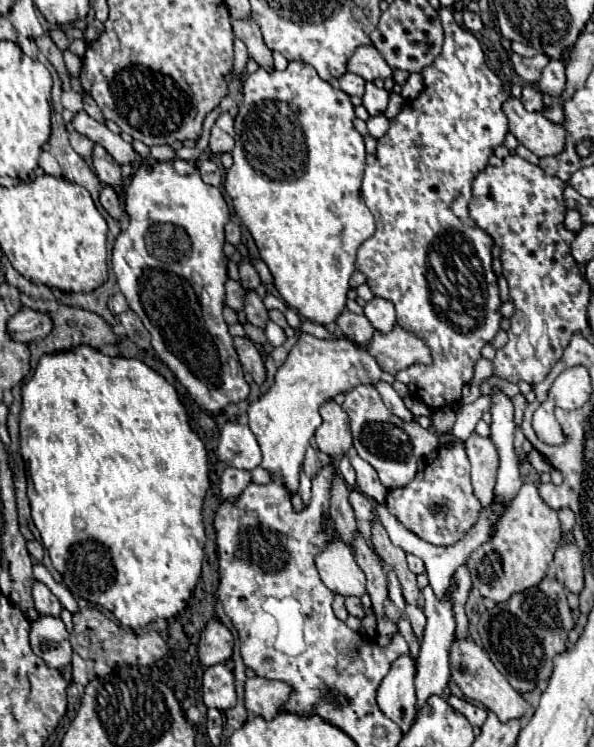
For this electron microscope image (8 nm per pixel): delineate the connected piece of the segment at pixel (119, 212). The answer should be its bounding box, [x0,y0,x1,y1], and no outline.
[101,185,125,221]

